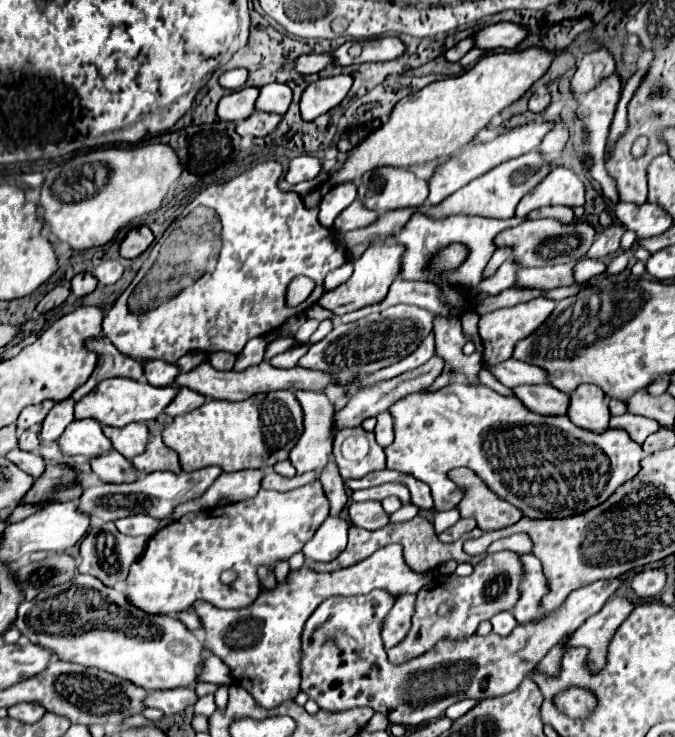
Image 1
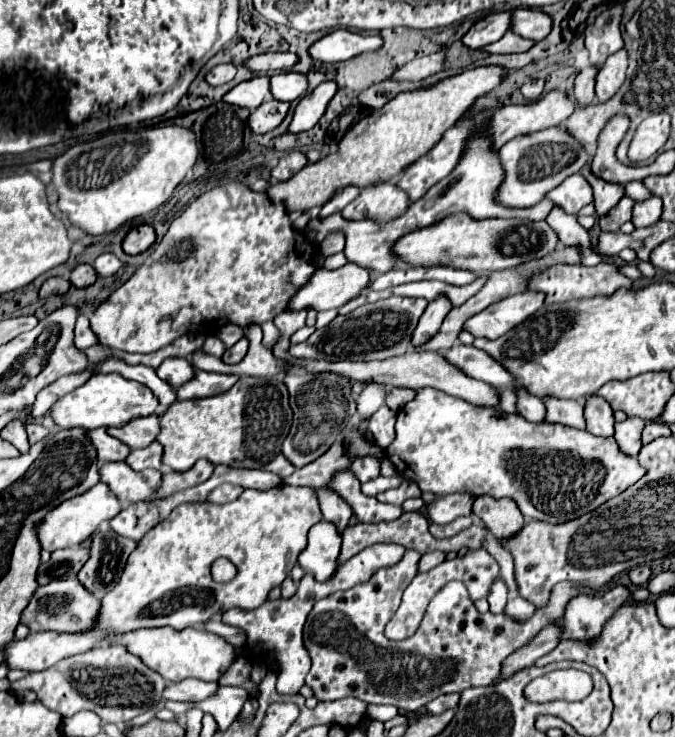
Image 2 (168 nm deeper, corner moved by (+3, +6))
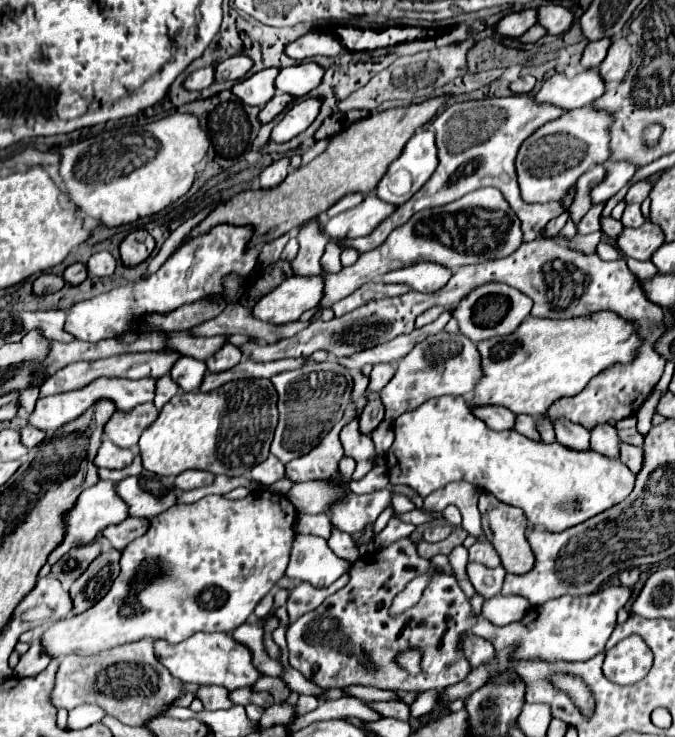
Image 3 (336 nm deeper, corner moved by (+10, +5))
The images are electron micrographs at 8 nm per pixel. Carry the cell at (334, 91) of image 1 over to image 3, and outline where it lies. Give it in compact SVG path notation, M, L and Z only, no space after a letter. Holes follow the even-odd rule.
M304 98L298 104L294 104L284 114L284 118L276 124L270 138L274 142L288 142L294 136L298 136L300 132L304 132L316 120L316 116L320 112L320 104L322 104L322 100L318 100L318 98Z

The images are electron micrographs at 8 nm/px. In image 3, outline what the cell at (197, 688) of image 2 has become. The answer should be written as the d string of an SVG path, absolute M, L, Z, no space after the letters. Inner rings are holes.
M200 686L194 696L202 700L204 710L220 710L232 706L232 702L228 700L228 690L222 686Z

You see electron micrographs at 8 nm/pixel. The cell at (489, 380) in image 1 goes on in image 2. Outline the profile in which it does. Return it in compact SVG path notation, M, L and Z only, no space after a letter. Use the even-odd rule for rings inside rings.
M519 397L517 407L521 415L527 417L527 421L533 421L533 423L545 421L545 405L537 401L537 397Z

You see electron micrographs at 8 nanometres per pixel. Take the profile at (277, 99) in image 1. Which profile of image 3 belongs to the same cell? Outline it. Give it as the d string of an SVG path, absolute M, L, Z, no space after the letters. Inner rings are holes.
M298 64L298 66L290 66L280 70L274 86L278 92L286 92L290 96L302 98L306 96L312 88L318 86L318 82L322 80L324 70L318 64Z

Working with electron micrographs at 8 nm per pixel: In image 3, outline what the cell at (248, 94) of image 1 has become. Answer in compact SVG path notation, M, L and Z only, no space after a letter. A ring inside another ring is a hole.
M264 68L262 72L252 74L248 80L234 84L232 94L242 98L248 106L264 106L274 96L274 80L278 76L278 68Z

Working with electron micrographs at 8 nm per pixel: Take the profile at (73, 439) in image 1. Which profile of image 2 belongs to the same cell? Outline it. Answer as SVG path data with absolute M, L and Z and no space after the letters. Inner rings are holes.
M103 427L89 431L89 437L97 449L97 457L99 457L101 465L109 463L109 461L125 461L127 455L131 453L131 449L127 445L123 445L121 441L111 437Z

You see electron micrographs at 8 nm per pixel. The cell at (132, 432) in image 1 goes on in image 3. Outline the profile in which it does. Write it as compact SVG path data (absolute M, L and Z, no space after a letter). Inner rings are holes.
M152 402L140 404L126 414L116 414L106 424L106 438L110 438L120 448L136 448L142 430L158 418L158 410Z

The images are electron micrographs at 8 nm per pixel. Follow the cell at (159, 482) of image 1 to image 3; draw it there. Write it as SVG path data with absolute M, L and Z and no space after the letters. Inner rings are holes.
M186 470L174 478L174 486L178 490L194 490L200 486L206 486L214 480L214 474L204 472L204 470Z

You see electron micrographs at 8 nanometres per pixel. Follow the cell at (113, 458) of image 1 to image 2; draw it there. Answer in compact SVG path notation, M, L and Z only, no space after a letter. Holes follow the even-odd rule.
M123 461L107 463L101 467L101 481L109 485L109 489L125 503L153 501L157 497L157 489L163 473L159 469L145 469L141 473L133 473Z

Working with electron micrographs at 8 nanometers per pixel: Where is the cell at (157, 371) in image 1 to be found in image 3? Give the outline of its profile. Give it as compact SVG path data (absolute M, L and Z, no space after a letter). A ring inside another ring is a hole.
M188 356L178 358L174 366L170 368L170 378L184 390L184 392L194 392L200 388L202 378L206 374L206 364Z

